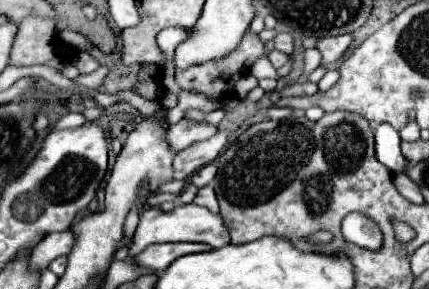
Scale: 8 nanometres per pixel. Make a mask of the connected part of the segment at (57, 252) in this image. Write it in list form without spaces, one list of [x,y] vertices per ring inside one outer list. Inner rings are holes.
[[[64,230],[64,232],[52,232],[46,238],[42,238],[38,242],[38,246],[34,248],[32,256],[30,256],[30,268],[34,270],[46,270],[48,264],[58,258],[58,256],[66,256],[72,246],[74,246],[74,232],[72,230]]]

